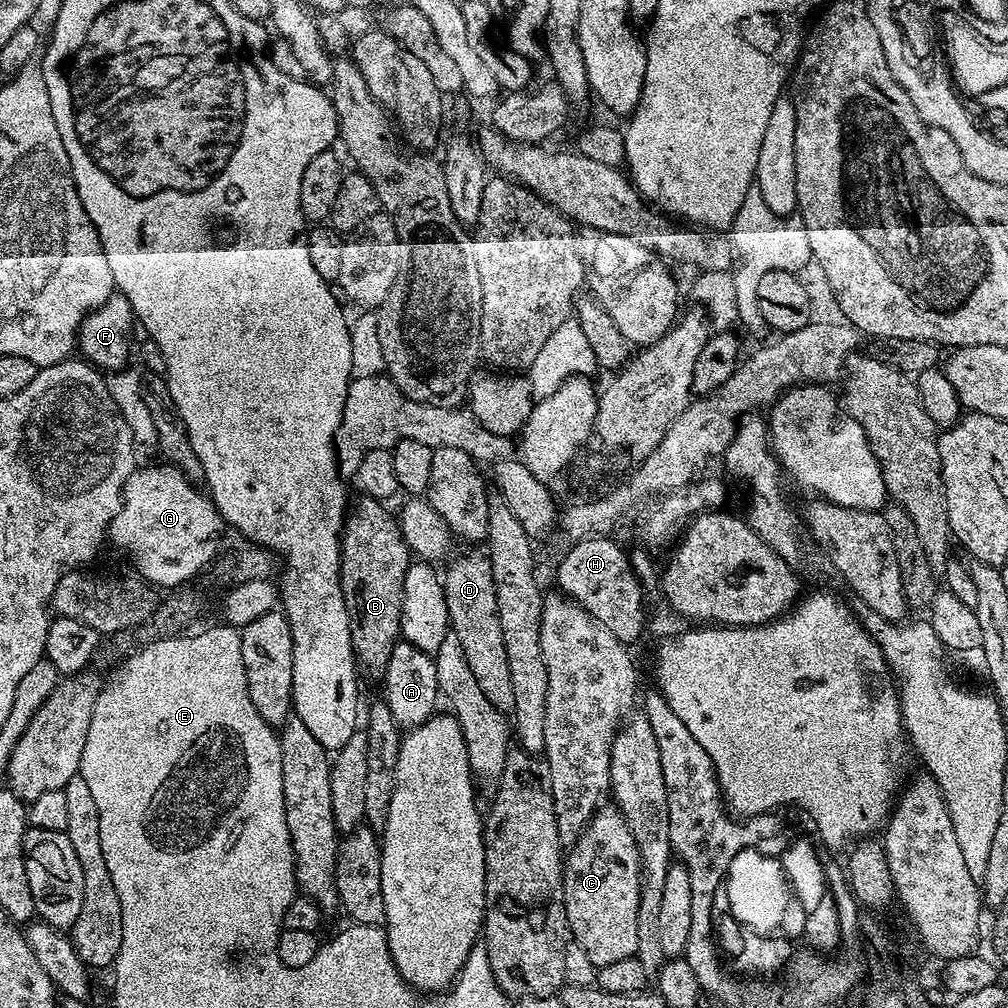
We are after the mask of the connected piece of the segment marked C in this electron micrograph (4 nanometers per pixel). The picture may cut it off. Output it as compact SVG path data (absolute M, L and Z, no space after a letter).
M602 806L592 815L592 821L584 827L584 832L571 845L570 851L567 853L566 863L564 866L564 909L566 910L566 918L568 919L568 931L571 939L582 946L582 950L586 950L586 954L590 954L590 962L594 962L597 968L602 966L610 966L612 962L622 962L626 958L635 956L636 947L638 946L638 906L640 905L640 855L638 854L638 846L634 842L634 834L630 830L630 826L626 822L626 818L620 813L616 806Z

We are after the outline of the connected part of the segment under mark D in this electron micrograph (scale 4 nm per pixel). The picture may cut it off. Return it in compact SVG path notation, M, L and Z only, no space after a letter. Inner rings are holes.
M484 556L464 558L444 572L442 579L450 618L449 625L458 636L468 668L495 708L505 714L511 713L514 706L514 686L511 685L504 631L497 611L491 561Z

